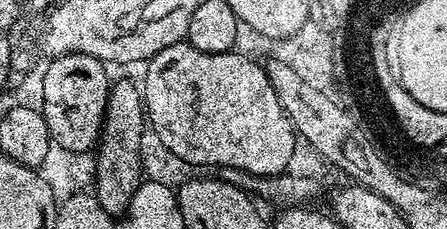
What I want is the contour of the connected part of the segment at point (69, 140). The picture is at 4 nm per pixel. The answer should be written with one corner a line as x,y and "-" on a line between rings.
71,52
55,57
48,69
43,69
42,98
44,121
52,136
52,143
66,150
91,153
97,147
104,128
104,111
108,105
110,79
105,61

